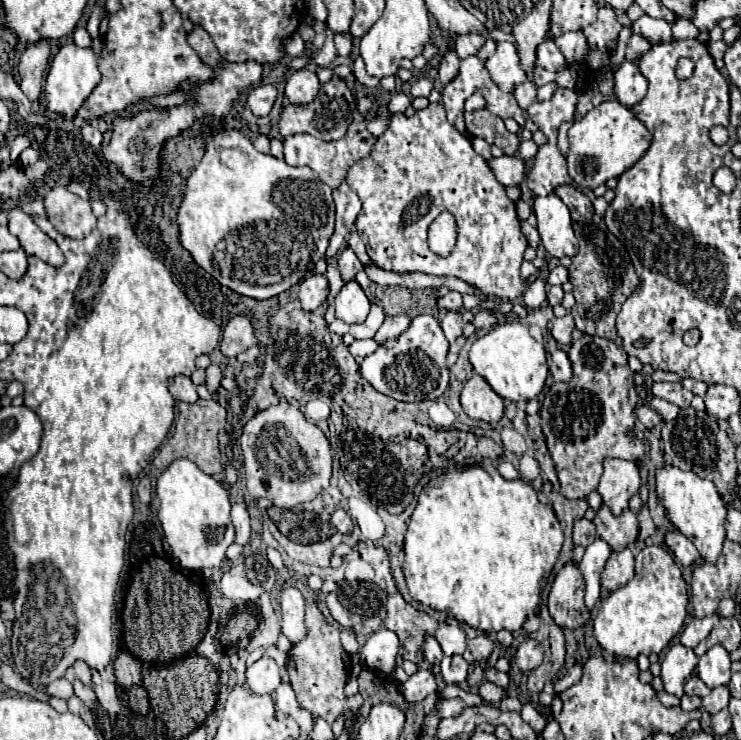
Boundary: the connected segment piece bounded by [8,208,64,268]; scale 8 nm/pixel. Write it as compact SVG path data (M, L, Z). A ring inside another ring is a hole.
M12 208L8 212L8 228L10 232L20 240L20 246L26 254L38 256L50 266L62 266L64 264L64 254L56 246L52 238L48 238L34 222L32 218L22 210L22 208Z

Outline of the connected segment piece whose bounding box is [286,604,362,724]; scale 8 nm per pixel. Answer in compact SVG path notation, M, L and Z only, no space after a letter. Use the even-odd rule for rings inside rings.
M308 604L306 608L306 626L308 636L294 644L288 658L288 676L290 684L298 696L298 702L308 708L314 718L324 716L330 724L338 714L346 710L358 710L362 706L362 696L356 694L352 698L344 698L344 684L350 674L350 654L344 652L340 644L340 628L336 622L328 622L316 604Z

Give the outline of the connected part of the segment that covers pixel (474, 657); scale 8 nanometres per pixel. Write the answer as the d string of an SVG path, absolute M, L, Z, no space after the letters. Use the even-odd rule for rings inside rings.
M476 636L476 638L468 640L468 648L466 648L466 652L462 656L468 662L480 662L480 660L484 660L484 658L488 658L492 654L494 646L496 646L496 642L492 638Z

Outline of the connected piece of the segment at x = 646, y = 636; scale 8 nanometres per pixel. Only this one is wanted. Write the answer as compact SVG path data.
M660 544L660 546L646 546L636 554L636 576L630 580L626 586L614 590L600 606L600 612L594 620L594 636L600 642L600 646L620 658L636 658L638 654L650 656L652 652L660 654L670 640L682 630L686 614L688 614L688 590L686 582L682 578L680 568L674 564L674 558L668 554L670 550Z

